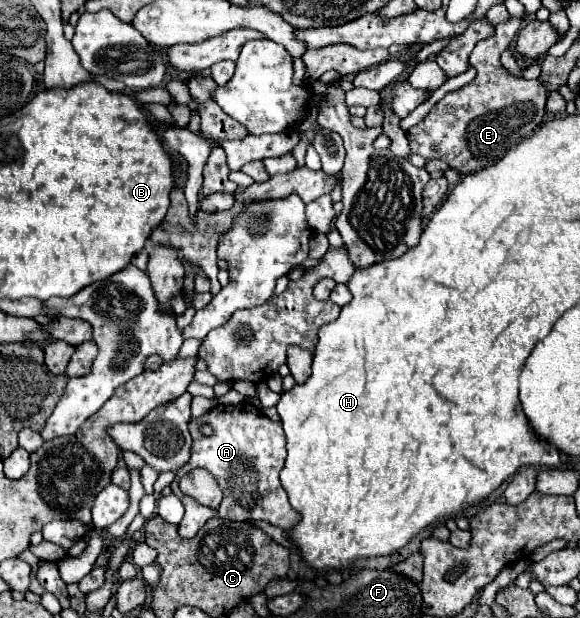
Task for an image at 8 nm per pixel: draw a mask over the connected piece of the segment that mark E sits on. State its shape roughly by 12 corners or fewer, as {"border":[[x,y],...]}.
{"border":[[520,19],[476,43],[476,79],[408,131],[412,153],[468,175],[530,137],[540,77],[500,55]]}

